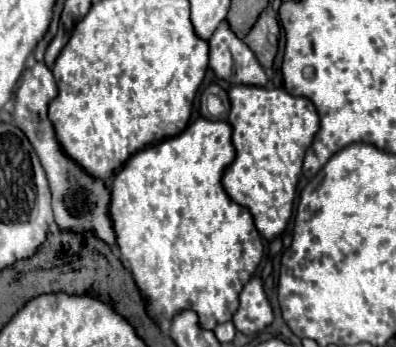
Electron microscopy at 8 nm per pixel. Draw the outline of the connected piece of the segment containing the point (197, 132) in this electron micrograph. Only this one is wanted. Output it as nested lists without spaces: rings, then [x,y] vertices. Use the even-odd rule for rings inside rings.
[[[199,117],[197,121],[193,121],[185,131],[181,131],[179,135],[175,137],[169,137],[153,147],[147,147],[147,149],[141,149],[137,151],[125,165],[123,169],[115,175],[113,179],[113,185],[111,185],[111,217],[113,217],[113,227],[115,227],[115,233],[117,233],[117,243],[121,247],[121,257],[129,261],[131,265],[131,271],[133,271],[133,277],[135,277],[135,283],[137,287],[141,289],[141,293],[145,295],[147,299],[147,309],[149,313],[161,321],[161,317],[165,319],[171,319],[173,315],[177,315],[179,311],[183,309],[193,309],[201,319],[201,327],[205,329],[213,329],[215,325],[219,323],[225,323],[233,317],[233,313],[237,311],[237,305],[239,305],[239,293],[243,289],[243,285],[251,279],[251,275],[255,273],[261,257],[263,257],[263,241],[261,241],[261,235],[253,223],[253,215],[249,213],[247,207],[241,207],[237,205],[223,189],[223,183],[221,183],[221,177],[225,173],[225,169],[233,163],[235,159],[235,147],[233,147],[233,141],[231,141],[231,125],[227,121],[209,121],[205,117]]]

